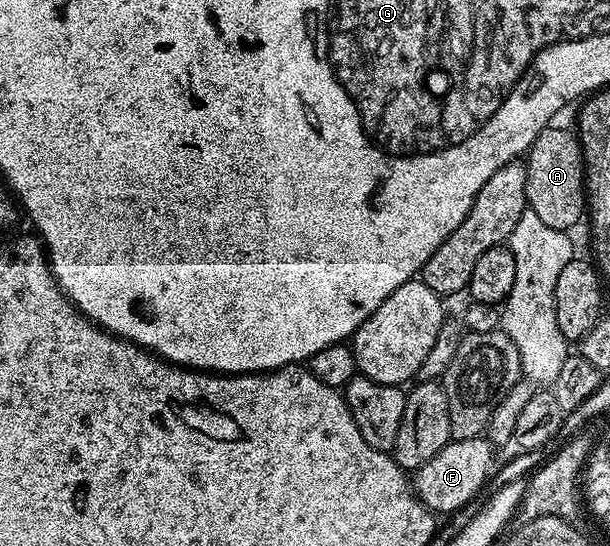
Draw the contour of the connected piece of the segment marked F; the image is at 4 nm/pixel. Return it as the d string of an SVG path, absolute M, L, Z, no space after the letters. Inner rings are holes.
M485 436L471 440L450 440L412 475L413 493L434 515L453 515L470 505L474 501L472 498L484 488L485 481L490 481L495 470L493 453L494 447Z

